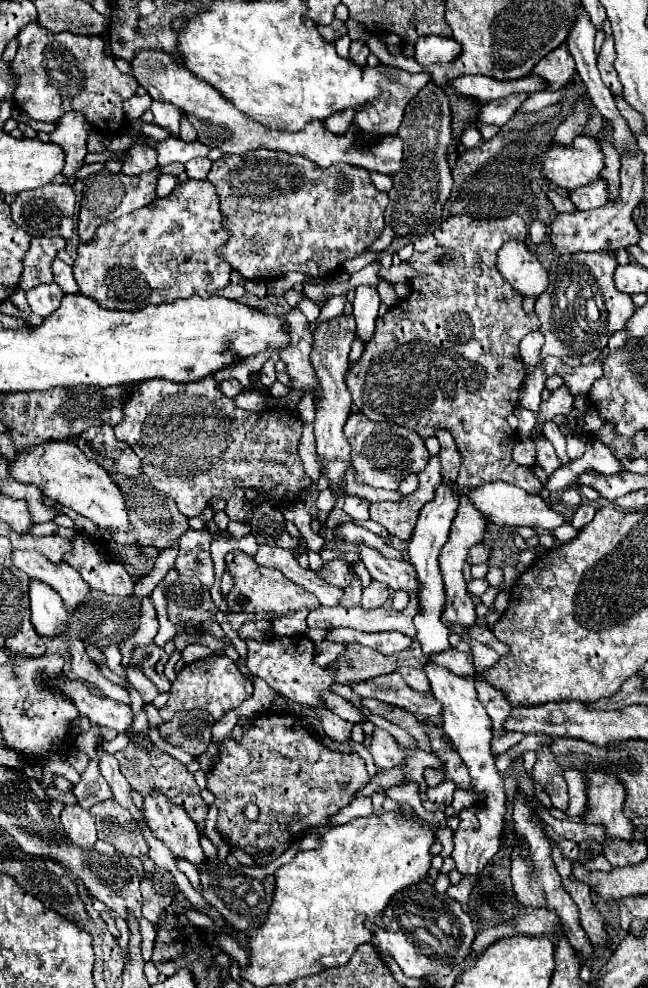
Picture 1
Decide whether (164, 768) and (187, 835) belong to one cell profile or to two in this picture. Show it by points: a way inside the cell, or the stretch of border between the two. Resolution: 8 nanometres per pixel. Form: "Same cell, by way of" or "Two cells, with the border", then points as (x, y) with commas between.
Two cells, with the border (144, 797), (149, 796), (153, 791), (160, 791), (174, 804), (184, 807), (188, 816), (197, 823)

